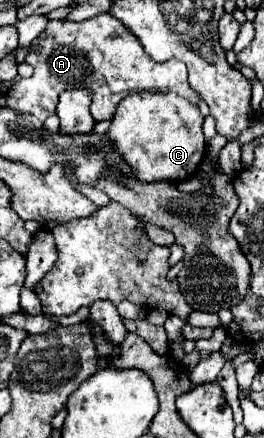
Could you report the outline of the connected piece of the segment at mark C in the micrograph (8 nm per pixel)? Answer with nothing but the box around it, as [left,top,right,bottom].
[108,92,206,182]

